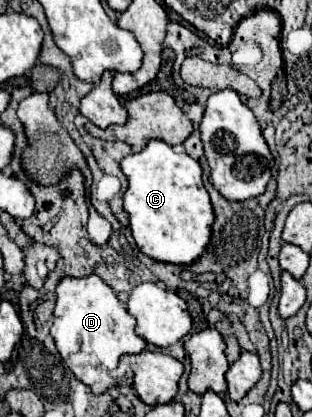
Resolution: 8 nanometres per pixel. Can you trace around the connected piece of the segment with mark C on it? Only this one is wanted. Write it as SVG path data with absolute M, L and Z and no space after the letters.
M150 141L142 151L124 157L120 167L128 177L124 209L130 215L130 229L140 251L162 263L196 263L208 249L214 223L214 209L202 183L200 163L164 141Z

